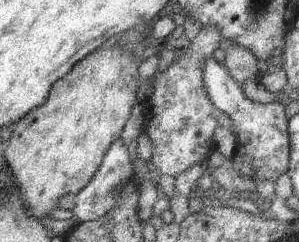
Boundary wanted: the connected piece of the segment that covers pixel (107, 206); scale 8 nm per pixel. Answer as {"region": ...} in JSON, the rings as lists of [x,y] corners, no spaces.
{"region":[[[116,140],[106,152],[103,162],[94,174],[94,177],[90,180],[90,183],[86,187],[83,187],[80,193],[77,193],[76,205],[73,207],[72,212],[80,223],[102,219],[117,206],[119,197],[116,195],[116,191],[122,189],[123,184],[126,184],[134,175],[133,165],[127,149],[128,147],[123,144],[122,140]]]}

